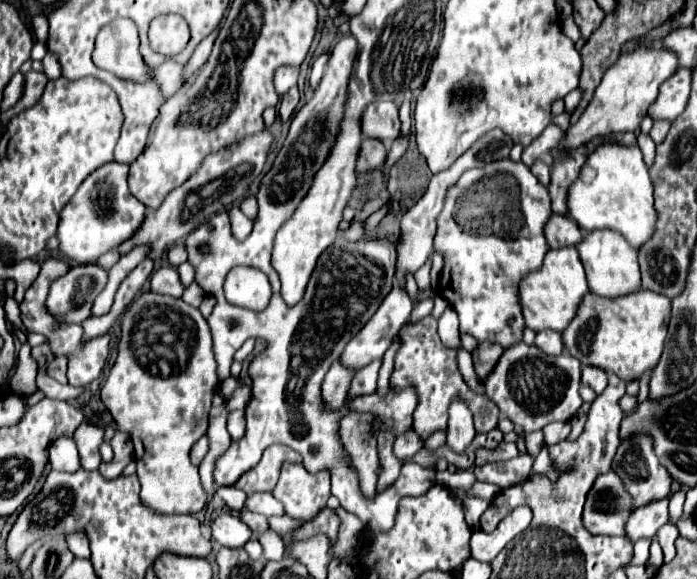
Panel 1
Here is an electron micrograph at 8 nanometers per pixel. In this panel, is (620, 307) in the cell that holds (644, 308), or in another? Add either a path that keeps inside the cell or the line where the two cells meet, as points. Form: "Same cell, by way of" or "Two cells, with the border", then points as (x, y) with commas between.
Same cell, by way of (632, 308)

